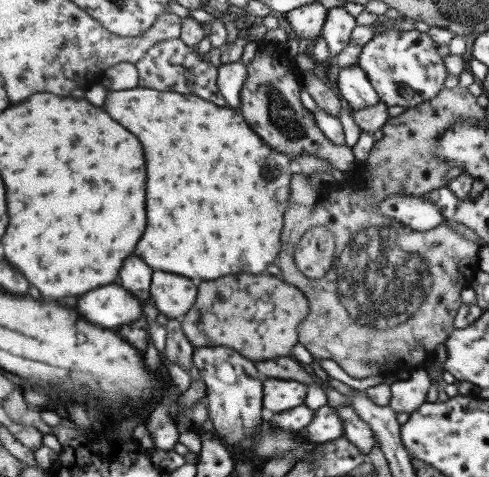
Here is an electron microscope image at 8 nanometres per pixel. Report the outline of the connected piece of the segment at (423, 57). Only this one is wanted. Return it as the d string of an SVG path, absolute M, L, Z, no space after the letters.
M390 29L374 35L362 48L357 65L368 75L379 100L388 106L418 107L421 102L434 98L443 88L448 72L433 40L427 32L416 29Z

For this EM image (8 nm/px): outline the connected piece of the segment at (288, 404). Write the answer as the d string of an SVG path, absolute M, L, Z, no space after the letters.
M264 380L264 408L282 412L300 406L306 398L307 386L294 380Z

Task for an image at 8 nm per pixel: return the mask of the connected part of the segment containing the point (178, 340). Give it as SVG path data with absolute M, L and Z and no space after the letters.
M170 319L166 330L165 358L189 372L193 366L193 351L196 348L184 334L181 320Z

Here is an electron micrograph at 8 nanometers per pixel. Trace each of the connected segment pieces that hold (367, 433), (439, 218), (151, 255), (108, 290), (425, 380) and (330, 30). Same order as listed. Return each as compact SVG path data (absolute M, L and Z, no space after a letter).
M336 406L335 409L343 420L343 436L367 456L374 446L379 445L370 425L350 406Z
M392 194L379 204L379 213L420 232L442 226L445 220L440 207L420 195Z
M141 86L109 92L104 110L144 144L148 162L148 226L136 246L136 256L154 270L200 280L216 280L236 272L260 274L272 264L280 252L284 212L288 208L290 181L295 171L291 158L267 145L241 113L228 106L220 108L196 95Z
M110 284L104 288L96 288L86 292L78 300L78 314L88 322L104 328L122 328L124 324L132 324L142 317L141 302L130 292L126 292L120 284Z
M417 369L409 378L391 380L390 405L397 413L414 412L426 402L426 396L432 386L432 378L425 369Z
M344 7L328 9L320 35L328 46L330 57L338 56L350 44L351 32L356 25L357 20Z

